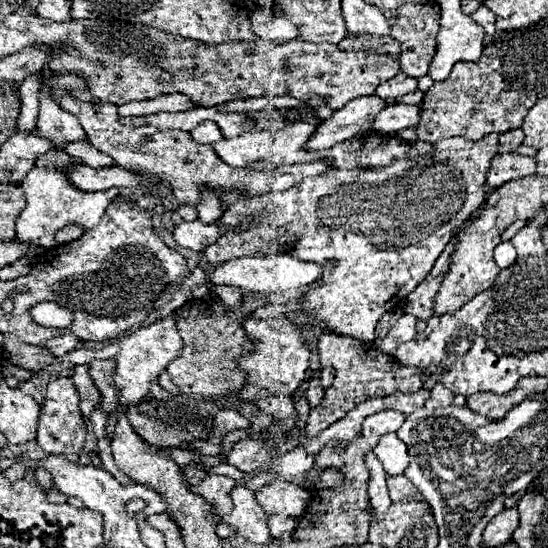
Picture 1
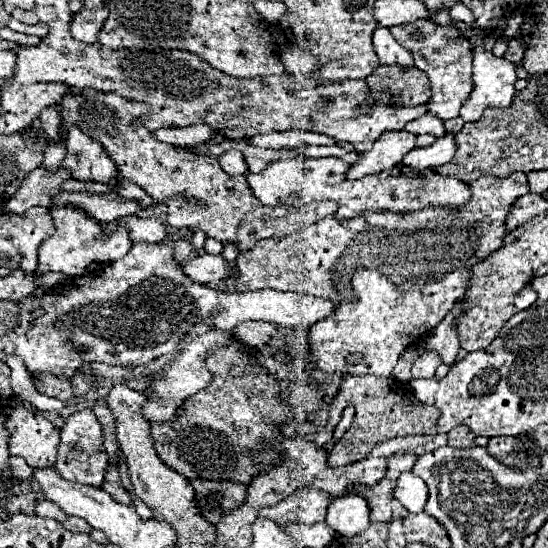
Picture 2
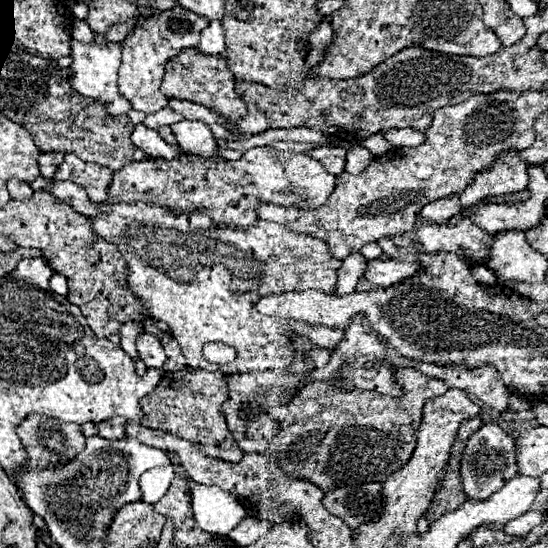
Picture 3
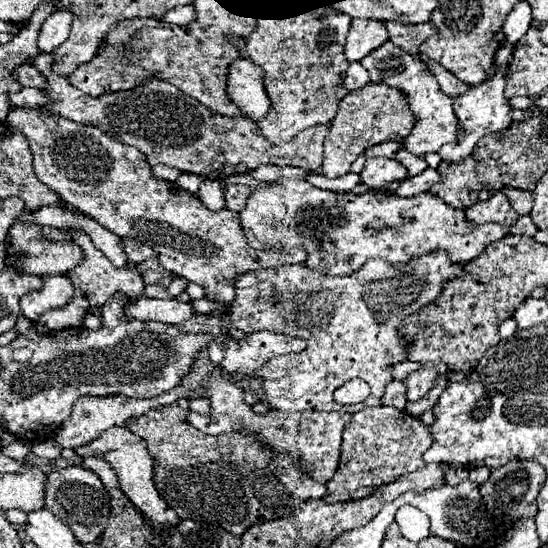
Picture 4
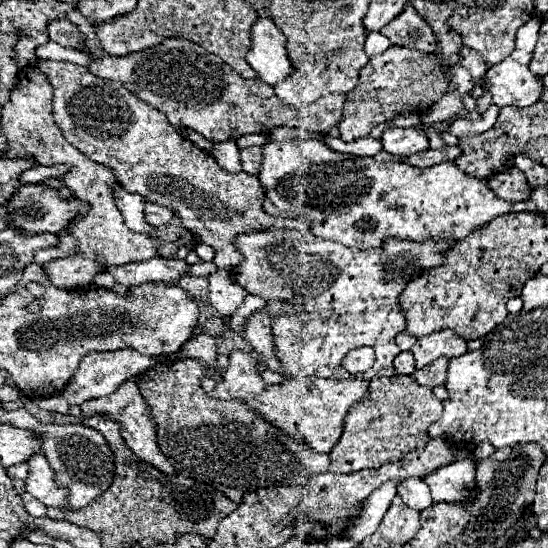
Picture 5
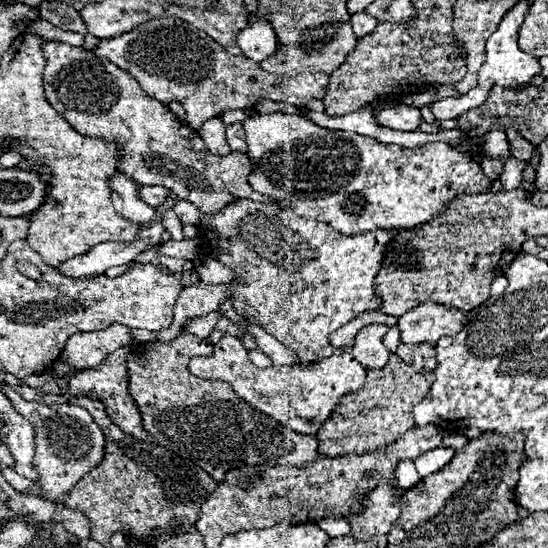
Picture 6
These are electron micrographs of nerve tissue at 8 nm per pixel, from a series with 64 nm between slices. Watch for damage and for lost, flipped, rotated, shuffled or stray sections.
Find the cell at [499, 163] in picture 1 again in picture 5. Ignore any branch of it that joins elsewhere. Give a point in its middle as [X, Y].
[354, 201]

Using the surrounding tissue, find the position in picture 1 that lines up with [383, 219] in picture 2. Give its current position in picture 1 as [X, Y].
[355, 183]

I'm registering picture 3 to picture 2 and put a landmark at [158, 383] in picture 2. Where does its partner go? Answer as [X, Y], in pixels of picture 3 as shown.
[417, 388]

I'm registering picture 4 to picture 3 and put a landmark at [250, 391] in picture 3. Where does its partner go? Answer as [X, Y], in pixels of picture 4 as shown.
[318, 430]

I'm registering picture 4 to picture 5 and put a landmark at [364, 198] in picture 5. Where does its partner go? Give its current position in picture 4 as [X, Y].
[349, 230]

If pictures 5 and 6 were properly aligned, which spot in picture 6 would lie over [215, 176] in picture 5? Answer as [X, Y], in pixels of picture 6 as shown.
[202, 154]

